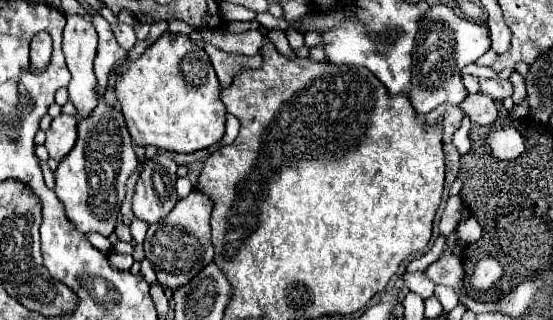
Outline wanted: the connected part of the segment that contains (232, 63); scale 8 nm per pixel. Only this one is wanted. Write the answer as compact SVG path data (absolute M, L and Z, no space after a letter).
M204 43L204 51L208 53L212 67L218 75L218 81L224 87L228 87L232 83L232 77L240 71L240 67L250 67L250 69L260 69L262 65L262 55L254 55L254 57L246 57L246 55L234 55L234 53L226 53L222 49L218 49L212 43Z

